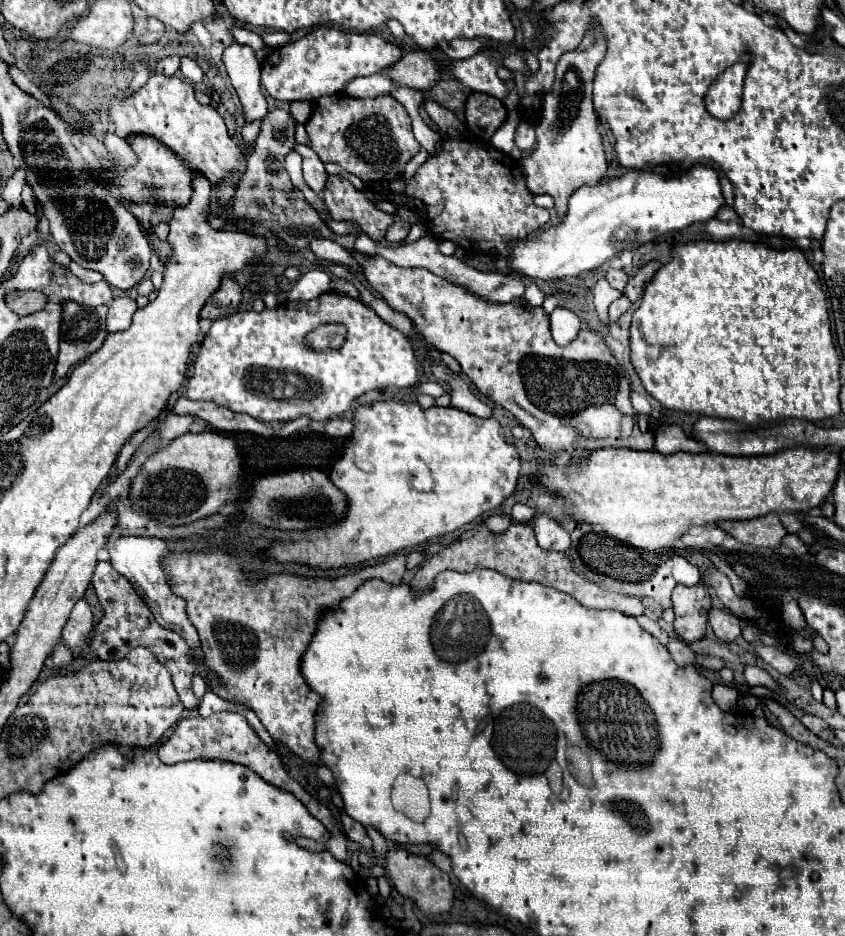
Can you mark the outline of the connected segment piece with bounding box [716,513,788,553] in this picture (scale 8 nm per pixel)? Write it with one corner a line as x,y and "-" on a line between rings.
768,513
764,517
746,519
746,521
718,521
716,525
720,525
740,543
746,543
758,549
770,549
774,553
780,551
782,539
788,535
788,531
784,529
776,513

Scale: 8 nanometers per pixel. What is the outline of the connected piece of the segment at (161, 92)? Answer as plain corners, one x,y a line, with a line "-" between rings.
152,75
148,83
132,95
114,97
110,101
110,119
118,137
146,133
160,139
194,171
206,175
212,185
222,183
228,175
240,171
242,145
238,145
226,129
222,115
214,107
204,107
194,97
192,83
178,77

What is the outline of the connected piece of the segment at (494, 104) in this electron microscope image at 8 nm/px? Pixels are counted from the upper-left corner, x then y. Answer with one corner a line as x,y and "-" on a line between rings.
470,93
466,101
468,127
482,139
490,139
494,131
508,119
504,103
486,93

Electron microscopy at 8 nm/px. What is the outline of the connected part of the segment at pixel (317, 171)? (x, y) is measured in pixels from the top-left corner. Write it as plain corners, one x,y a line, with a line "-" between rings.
308,147
308,167
304,167
304,181
318,195
324,193
326,181
328,181
328,173
326,173
320,157
310,147

